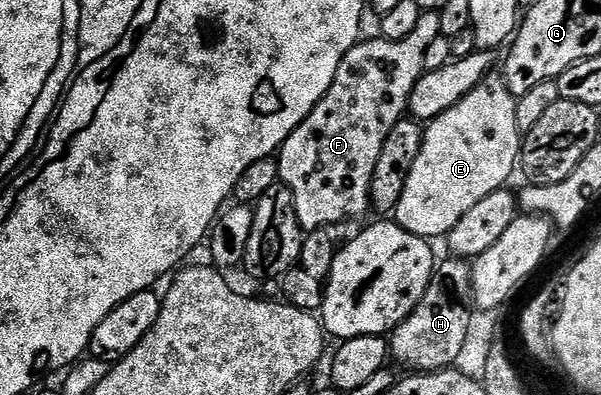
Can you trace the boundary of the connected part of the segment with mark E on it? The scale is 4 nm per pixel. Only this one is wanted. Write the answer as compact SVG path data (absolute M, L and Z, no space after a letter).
M491 73L482 80L482 83L476 85L474 89L466 97L460 101L456 101L456 105L452 105L452 109L448 109L444 113L440 113L440 117L429 120L425 124L422 132L422 144L416 153L416 161L412 161L412 169L408 173L408 181L404 181L404 193L400 197L400 205L396 205L393 211L393 218L408 233L416 233L422 239L437 241L438 238L449 236L451 229L456 225L456 221L460 221L460 217L464 217L464 213L468 213L468 209L472 209L478 202L484 201L484 197L488 197L488 193L496 193L503 190L507 186L506 183L510 179L510 174L516 171L520 163L520 152L522 149L523 132L518 130L516 125L516 105L518 100L512 92L504 85L504 81L497 74Z

